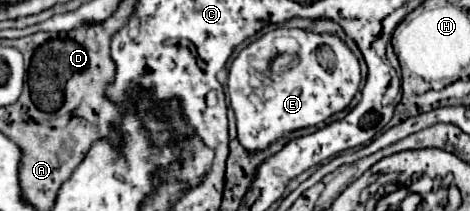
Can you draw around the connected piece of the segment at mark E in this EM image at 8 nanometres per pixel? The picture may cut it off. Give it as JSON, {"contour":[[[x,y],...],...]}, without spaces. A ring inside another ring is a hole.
{"contour":[[[281,27],[275,31],[269,31],[261,39],[253,41],[249,47],[245,47],[237,55],[237,59],[233,61],[231,71],[229,71],[227,91],[229,91],[229,101],[231,101],[231,107],[235,113],[235,121],[237,121],[237,139],[245,151],[253,153],[259,149],[267,149],[271,143],[275,143],[277,139],[281,139],[287,133],[323,123],[329,117],[333,117],[349,107],[349,103],[353,101],[353,97],[359,89],[359,81],[361,81],[359,61],[339,37],[329,35],[329,33],[317,35],[317,33],[309,33],[303,29],[281,29]],[[281,35],[289,35],[299,41],[299,45],[301,45],[299,57],[303,57],[303,59],[299,61],[297,69],[289,71],[289,79],[271,83],[271,95],[263,95],[251,85],[251,77],[257,71],[261,71],[261,67],[265,67],[265,61],[271,63],[277,57],[277,49],[275,49],[273,41]],[[323,45],[331,47],[331,51],[333,51],[333,57],[337,63],[333,71],[325,71],[317,59],[317,53]]]}

